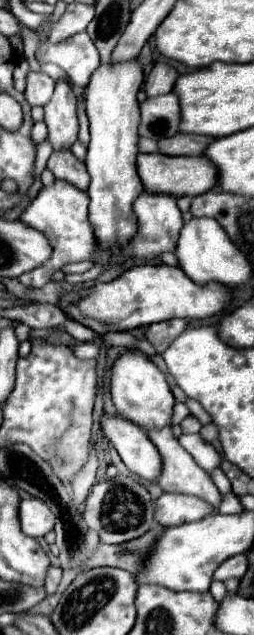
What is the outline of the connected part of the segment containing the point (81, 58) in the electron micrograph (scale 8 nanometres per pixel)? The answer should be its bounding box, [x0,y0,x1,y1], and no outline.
[35,33,99,89]

